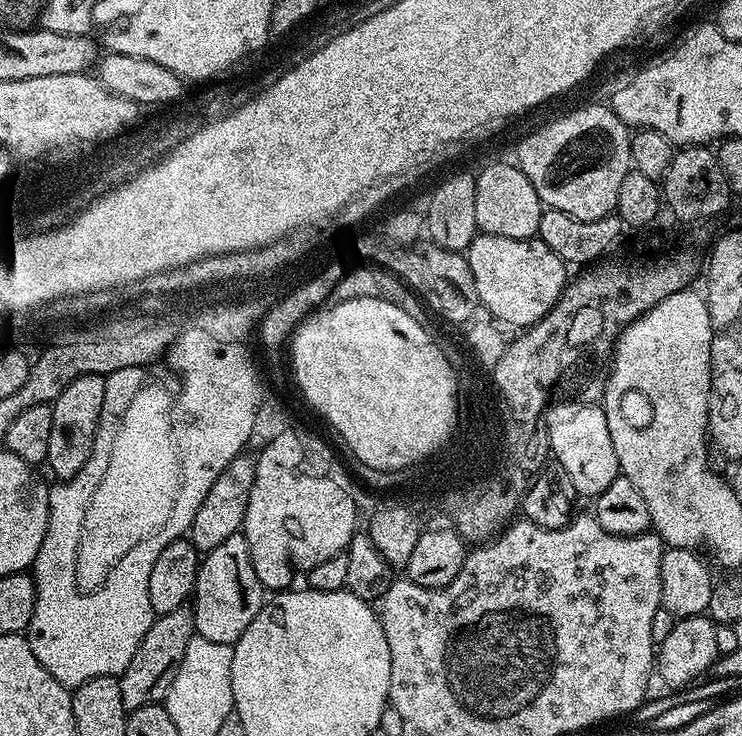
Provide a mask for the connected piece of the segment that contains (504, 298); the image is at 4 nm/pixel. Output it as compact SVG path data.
M478 234L466 250L466 259L470 266L470 274L474 274L476 298L479 303L488 309L490 315L497 316L502 322L512 322L519 330L530 328L538 323L556 305L569 279L569 269L564 260L558 258L558 254L554 254L554 250L550 250L550 246L543 244L539 238L519 240Z

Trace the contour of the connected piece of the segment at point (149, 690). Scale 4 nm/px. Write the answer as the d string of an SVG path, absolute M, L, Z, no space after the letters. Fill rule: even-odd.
M191 607L170 610L170 614L153 619L150 630L146 630L146 638L142 638L138 650L134 650L134 658L130 658L130 666L126 666L126 670L118 677L125 709L141 708L163 701L174 682L174 674L182 658L186 658L186 646L190 646L190 638L195 635L196 620L192 617Z

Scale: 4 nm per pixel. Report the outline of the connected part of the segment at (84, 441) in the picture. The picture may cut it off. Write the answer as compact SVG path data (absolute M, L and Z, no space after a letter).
M103 375L80 376L73 380L51 405L53 425L50 426L48 457L46 467L56 475L55 479L67 482L77 476L86 466L87 459L94 455L92 447L100 432L102 402L106 398Z

